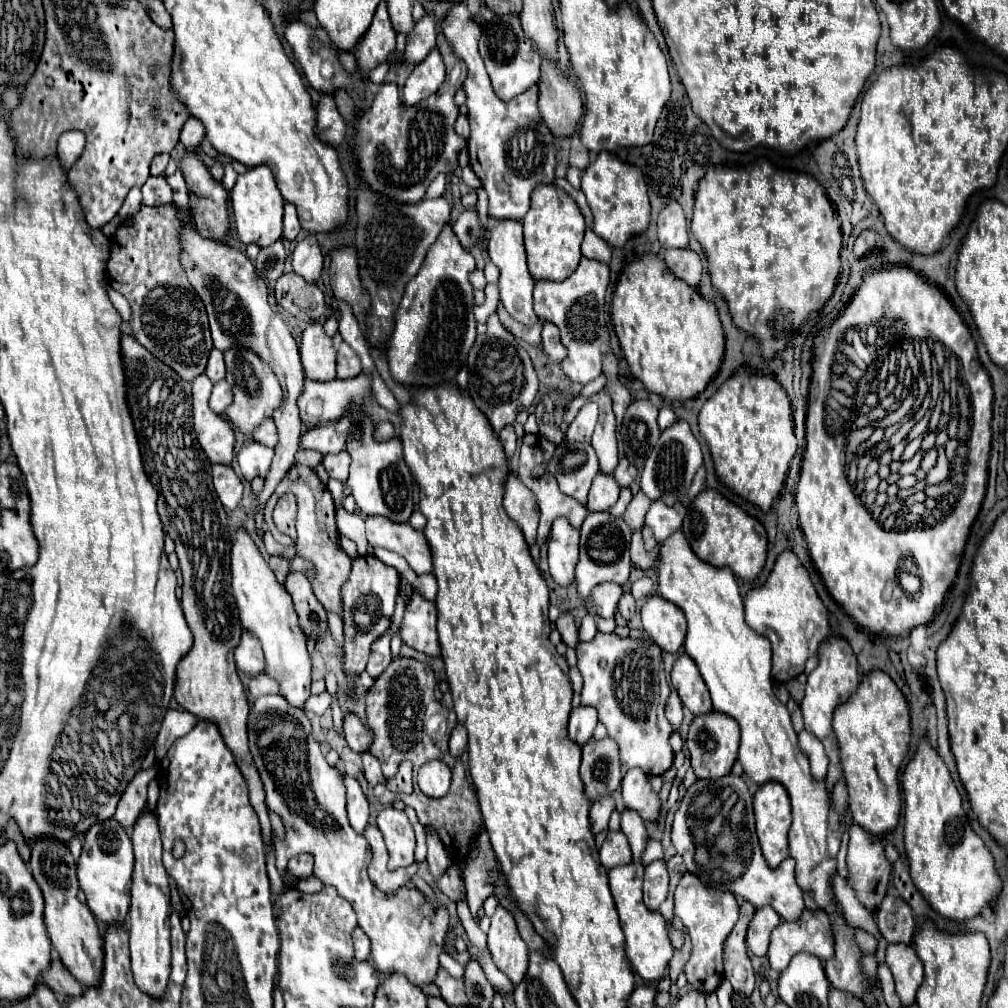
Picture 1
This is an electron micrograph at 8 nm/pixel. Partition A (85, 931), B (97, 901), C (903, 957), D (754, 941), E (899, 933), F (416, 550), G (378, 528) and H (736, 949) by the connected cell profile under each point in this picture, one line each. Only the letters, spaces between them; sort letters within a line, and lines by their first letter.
A
B
C
D
E
F G
H

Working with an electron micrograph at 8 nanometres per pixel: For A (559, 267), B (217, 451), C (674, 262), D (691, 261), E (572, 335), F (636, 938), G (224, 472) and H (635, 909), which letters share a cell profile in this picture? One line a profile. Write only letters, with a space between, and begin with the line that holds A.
A
B
C D
E
F H
G

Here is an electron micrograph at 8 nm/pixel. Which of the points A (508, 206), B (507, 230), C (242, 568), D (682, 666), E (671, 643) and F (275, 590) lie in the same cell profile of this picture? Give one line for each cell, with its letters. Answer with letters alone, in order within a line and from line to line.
A
B
C F
D
E

